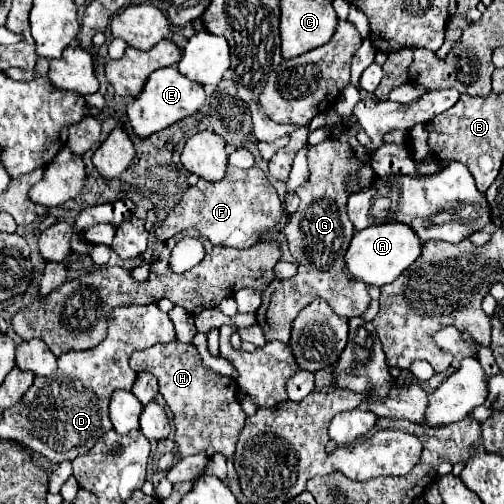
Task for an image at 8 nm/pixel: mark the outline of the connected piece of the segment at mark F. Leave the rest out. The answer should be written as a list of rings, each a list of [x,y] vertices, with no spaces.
[[[234,166],[226,168],[226,176],[220,182],[204,182],[198,180],[194,186],[188,186],[180,202],[168,212],[164,222],[158,222],[154,226],[154,236],[162,242],[166,242],[166,236],[174,236],[176,232],[182,232],[186,228],[196,228],[200,234],[204,234],[214,246],[236,246],[236,248],[246,248],[254,246],[262,236],[266,236],[268,230],[272,230],[282,216],[282,202],[270,184],[270,178],[260,170],[260,168],[250,168],[250,170],[240,170]]]

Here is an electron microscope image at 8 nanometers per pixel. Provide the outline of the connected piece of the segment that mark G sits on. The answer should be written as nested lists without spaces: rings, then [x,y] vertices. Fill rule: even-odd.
[[[358,126],[342,128],[340,140],[328,138],[318,146],[310,146],[308,150],[310,178],[306,184],[296,188],[296,194],[300,196],[300,206],[284,226],[290,252],[298,262],[298,272],[288,280],[274,278],[262,292],[262,306],[256,310],[256,320],[262,326],[266,340],[280,340],[288,344],[290,326],[296,314],[304,306],[308,306],[312,298],[326,300],[333,311],[344,318],[360,316],[368,308],[370,296],[366,292],[366,284],[348,278],[342,270],[344,250],[348,248],[348,242],[354,234],[354,226],[346,212],[348,194],[344,188],[344,174],[348,174],[348,170],[356,170],[356,174],[360,174],[360,182],[364,182],[364,188],[370,186],[374,180],[370,156],[364,146],[356,142],[356,132]]]

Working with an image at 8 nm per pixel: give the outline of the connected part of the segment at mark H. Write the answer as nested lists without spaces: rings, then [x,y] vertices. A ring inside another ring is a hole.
[[[178,340],[156,344],[142,352],[134,352],[130,356],[130,366],[136,372],[152,372],[158,378],[160,394],[174,414],[174,442],[178,444],[178,452],[182,458],[198,454],[200,450],[204,450],[208,456],[216,452],[222,452],[224,456],[234,454],[236,438],[244,428],[246,418],[238,402],[236,382],[202,366],[202,358],[194,344],[184,344]]]

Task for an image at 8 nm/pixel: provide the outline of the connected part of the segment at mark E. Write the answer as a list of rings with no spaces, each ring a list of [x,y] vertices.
[[[168,66],[168,68],[156,70],[148,76],[140,96],[136,96],[136,100],[132,104],[128,104],[126,114],[132,124],[134,134],[144,140],[144,138],[152,136],[154,132],[160,132],[186,116],[192,116],[204,104],[204,100],[206,100],[206,94],[204,94],[202,86],[196,86],[196,82],[188,82],[188,78],[178,74],[176,66]]]

